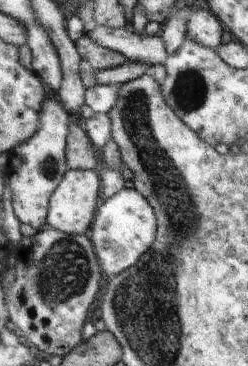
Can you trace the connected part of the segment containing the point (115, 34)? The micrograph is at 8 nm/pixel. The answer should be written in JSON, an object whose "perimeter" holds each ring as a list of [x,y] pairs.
{"perimeter":[[[98,25],[92,32],[85,32],[85,35],[90,40],[123,54],[131,63],[153,67],[155,64],[166,62],[167,52],[160,35],[150,36],[131,28],[113,29],[102,25]]]}

